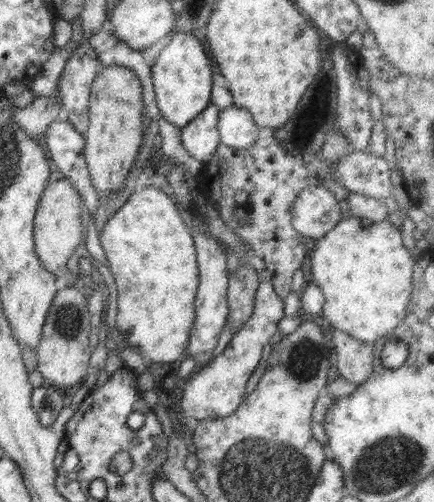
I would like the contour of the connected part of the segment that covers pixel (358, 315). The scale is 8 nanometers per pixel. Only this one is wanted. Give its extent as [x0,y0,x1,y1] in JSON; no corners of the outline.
[310,215,415,343]

